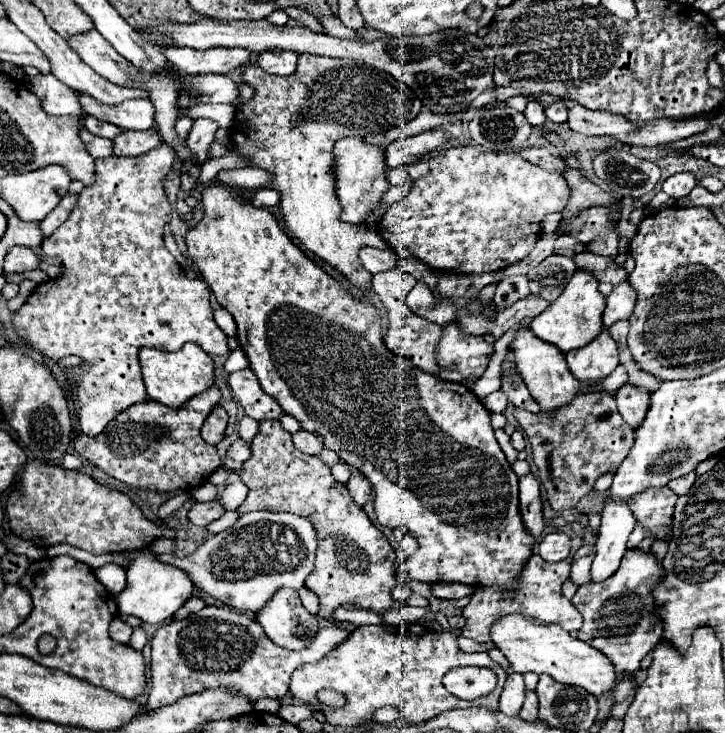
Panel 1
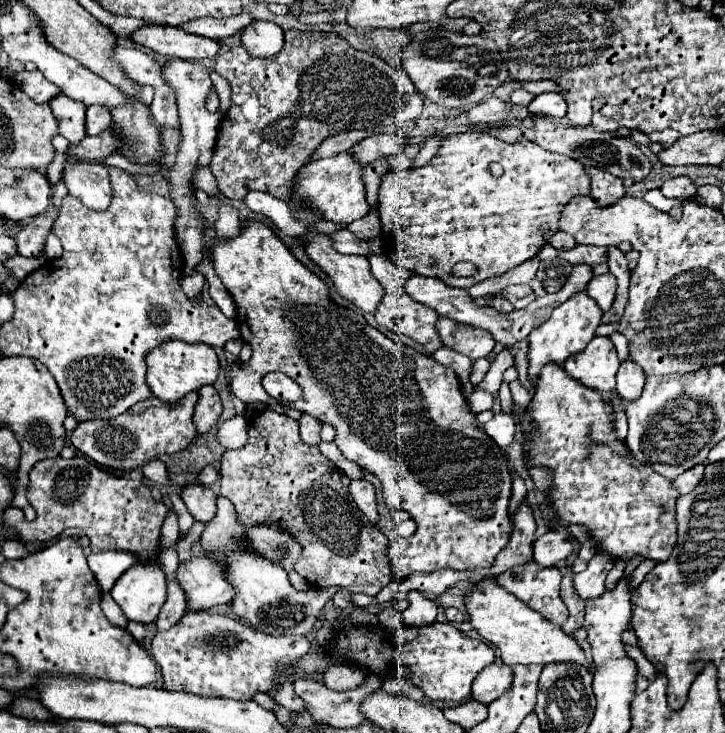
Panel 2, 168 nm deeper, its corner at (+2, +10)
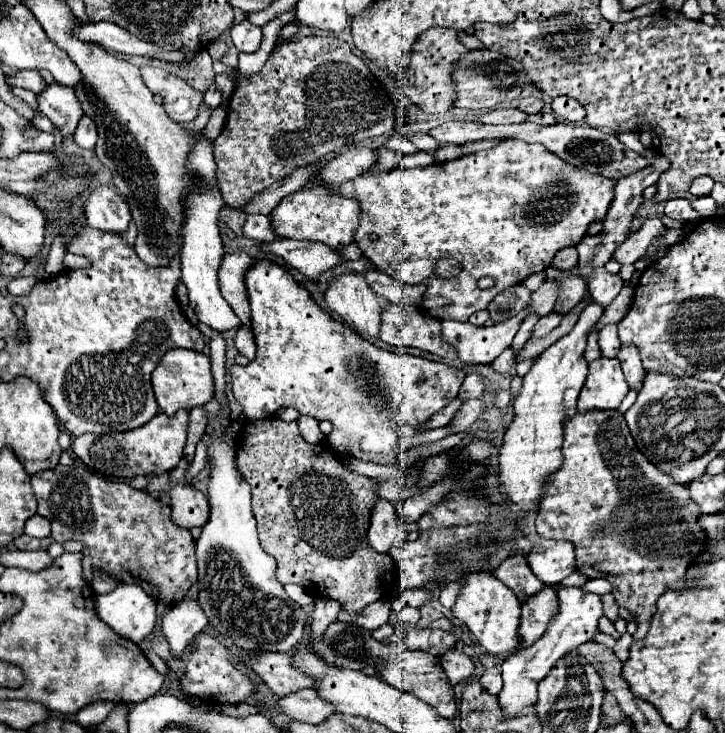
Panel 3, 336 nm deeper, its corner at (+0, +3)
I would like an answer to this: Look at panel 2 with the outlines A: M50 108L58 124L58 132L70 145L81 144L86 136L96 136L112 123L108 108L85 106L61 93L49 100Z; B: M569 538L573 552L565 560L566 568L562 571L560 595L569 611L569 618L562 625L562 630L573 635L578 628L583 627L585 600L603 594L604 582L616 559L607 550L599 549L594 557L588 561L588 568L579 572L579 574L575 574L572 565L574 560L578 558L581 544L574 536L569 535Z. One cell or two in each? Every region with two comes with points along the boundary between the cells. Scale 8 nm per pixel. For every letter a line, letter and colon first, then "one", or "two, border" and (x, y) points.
A: two, border (87, 107), (84, 111), (85, 133), (87, 135)
B: two, border (575, 574), (573, 576), (573, 587), (584, 601)

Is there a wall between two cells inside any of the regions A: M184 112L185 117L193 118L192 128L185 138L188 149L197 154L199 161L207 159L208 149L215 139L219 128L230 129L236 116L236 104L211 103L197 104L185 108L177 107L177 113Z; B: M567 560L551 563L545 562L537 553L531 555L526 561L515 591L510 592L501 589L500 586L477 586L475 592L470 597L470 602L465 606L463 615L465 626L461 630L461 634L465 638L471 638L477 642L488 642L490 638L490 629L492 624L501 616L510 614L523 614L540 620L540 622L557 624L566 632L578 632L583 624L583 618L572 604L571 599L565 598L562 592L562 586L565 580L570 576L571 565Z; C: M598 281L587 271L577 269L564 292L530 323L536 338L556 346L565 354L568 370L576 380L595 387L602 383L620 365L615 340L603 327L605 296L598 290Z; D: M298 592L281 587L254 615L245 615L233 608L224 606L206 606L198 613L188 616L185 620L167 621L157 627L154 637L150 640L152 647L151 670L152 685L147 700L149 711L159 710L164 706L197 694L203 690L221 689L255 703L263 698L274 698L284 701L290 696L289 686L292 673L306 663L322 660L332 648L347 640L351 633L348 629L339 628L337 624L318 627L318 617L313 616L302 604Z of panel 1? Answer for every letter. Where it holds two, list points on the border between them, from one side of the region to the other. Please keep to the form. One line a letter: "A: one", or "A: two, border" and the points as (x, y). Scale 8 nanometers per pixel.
A: two, border (193, 120), (198, 117), (209, 117), (219, 127)
B: one
C: two, border (604, 328), (587, 344), (570, 349), (566, 354)
D: two, border (252, 615), (264, 633), (274, 643), (293, 650), (309, 645), (318, 628)

